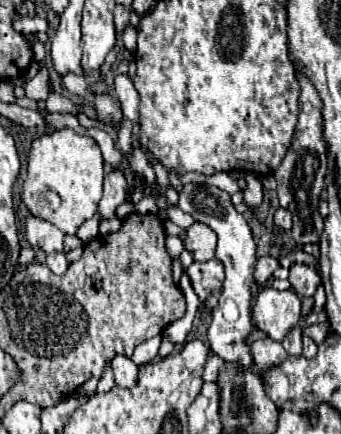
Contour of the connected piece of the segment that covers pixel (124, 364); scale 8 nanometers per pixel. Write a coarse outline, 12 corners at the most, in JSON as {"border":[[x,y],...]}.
{"border":[[126,355],[112,359],[114,381],[126,389],[138,383],[138,365]]}

